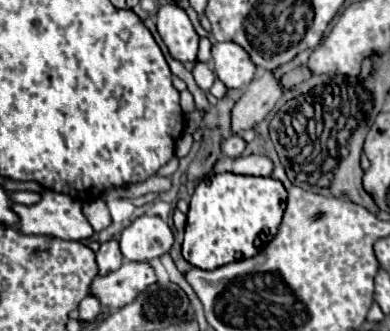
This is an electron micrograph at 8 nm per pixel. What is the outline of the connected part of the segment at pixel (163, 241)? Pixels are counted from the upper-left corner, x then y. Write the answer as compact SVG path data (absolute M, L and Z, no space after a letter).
M141 215L123 229L119 247L127 261L151 261L171 251L173 233L161 217Z

